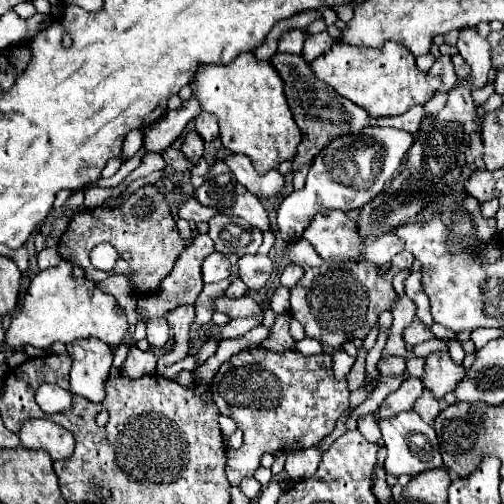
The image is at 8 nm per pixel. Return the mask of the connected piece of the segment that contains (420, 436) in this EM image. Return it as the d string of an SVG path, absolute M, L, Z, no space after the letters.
M409 410L409 412L401 412L401 414L397 414L393 418L387 418L387 420L379 420L379 426L381 426L383 442L387 446L387 458L385 458L387 474L417 476L421 472L433 470L433 468L443 468L443 460L441 460L435 430L433 430L433 426L423 422L417 416L417 412Z

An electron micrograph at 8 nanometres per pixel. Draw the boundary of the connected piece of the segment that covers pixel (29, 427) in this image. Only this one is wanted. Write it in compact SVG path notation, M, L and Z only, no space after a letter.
M27 420L19 430L19 440L25 448L41 448L53 460L65 460L75 448L73 434L51 420Z

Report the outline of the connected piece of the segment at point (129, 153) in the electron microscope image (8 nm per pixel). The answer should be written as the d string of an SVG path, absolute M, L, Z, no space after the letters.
M135 130L135 132L129 132L129 134L127 134L127 138L125 138L125 142L123 142L123 150L121 150L121 160L123 160L123 162L135 156L135 152L143 146L143 144L141 144L143 137L144 132L141 132L141 130Z

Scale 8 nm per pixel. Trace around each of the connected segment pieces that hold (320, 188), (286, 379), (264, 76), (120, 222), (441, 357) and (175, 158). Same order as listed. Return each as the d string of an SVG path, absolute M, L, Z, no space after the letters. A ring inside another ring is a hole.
M381 126L367 128L357 136L335 138L317 154L317 158L313 158L305 188L299 192L295 190L283 200L277 212L277 226L283 242L291 244L293 240L299 240L315 214L325 214L331 210L349 212L365 206L365 202L375 198L383 190L385 182L395 174L403 154L413 142L415 134Z
M247 348L237 358L223 362L217 374L211 380L211 398L217 404L219 412L233 418L237 428L243 430L243 444L237 450L227 452L225 474L231 484L239 484L243 476L253 476L259 468L259 460L265 452L293 452L317 446L327 434L333 432L337 418L349 408L349 390L345 380L335 380L331 370L333 358L329 352L317 356L303 356L295 350L285 352L265 352L265 348Z
M245 52L227 66L199 66L193 90L201 108L217 116L221 144L231 152L249 156L259 174L277 168L283 160L291 160L297 154L301 130L297 130L293 114L289 114L281 76L267 60L257 60L253 52Z
M135 192L131 194L121 206L97 206L97 208L83 208L81 212L77 212L65 234L59 238L59 246L57 246L59 254L63 260L75 264L75 266L81 266L85 270L85 276L99 282L101 278L107 278L107 276L113 276L113 274L125 274L125 272L131 272L131 278L133 278L133 292L137 296L149 296L153 292L157 292L161 280L171 272L173 268L173 262L179 258L179 254L183 252L183 240L177 232L177 226L175 226L175 220L171 218L171 210L169 210L169 204L165 200L163 194L159 192ZM139 198L151 198L153 204L155 204L155 210L149 218L135 218L131 214L131 208L133 204L139 200ZM101 242L107 242L111 244L115 250L117 250L117 262L113 266L113 270L109 272L101 272L97 270L91 260L89 260L89 252L101 244Z
M433 352L425 358L425 374L421 382L437 400L443 400L447 392L453 392L461 378L465 378L465 368L457 366L447 352Z
M173 146L165 148L165 152L161 152L161 156L163 156L163 160L165 160L169 166L173 166L177 172L191 172L191 168L193 168L193 164L187 162L187 158L183 156L183 152L177 150L177 148L173 148Z

